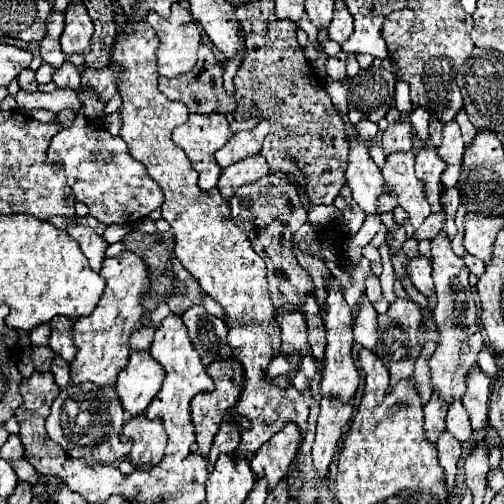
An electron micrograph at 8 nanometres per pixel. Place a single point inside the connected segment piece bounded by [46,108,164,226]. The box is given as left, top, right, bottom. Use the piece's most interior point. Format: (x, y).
(117, 190)

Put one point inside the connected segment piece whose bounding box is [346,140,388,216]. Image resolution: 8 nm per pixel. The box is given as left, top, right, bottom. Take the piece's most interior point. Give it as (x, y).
(364, 177)

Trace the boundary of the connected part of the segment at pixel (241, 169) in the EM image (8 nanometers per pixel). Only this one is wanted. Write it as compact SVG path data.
M262 154L246 156L246 158L230 164L226 170L222 170L222 176L218 180L218 190L222 192L222 196L226 200L230 200L238 186L250 184L250 182L266 176L268 172L270 170L268 170L268 164Z

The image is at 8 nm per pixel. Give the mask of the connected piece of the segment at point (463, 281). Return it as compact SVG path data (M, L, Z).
M440 232L434 240L432 240L432 278L434 278L434 286L436 286L436 296L438 296L438 304L434 308L434 322L436 322L436 330L440 334L438 338L438 346L436 352L430 358L430 372L432 372L432 390L438 394L438 398L446 404L452 404L454 400L462 400L464 392L466 392L466 380L468 380L468 372L476 366L478 354L484 348L484 340L482 340L482 330L478 324L478 314L476 314L476 302L474 302L474 292L472 286L468 282L468 268L464 264L462 258L458 258L452 248L450 248L450 240L444 236L444 232Z

